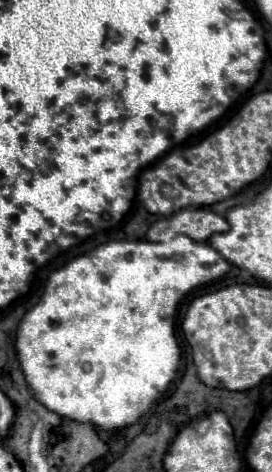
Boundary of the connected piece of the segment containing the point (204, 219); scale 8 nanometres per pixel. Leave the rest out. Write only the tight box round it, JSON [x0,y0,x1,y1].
[148,208,230,242]

